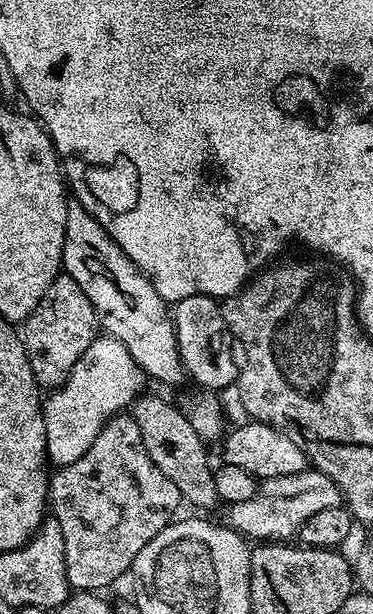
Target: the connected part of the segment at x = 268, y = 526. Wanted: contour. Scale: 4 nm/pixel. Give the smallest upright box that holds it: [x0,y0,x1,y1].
[224,467,343,543]

